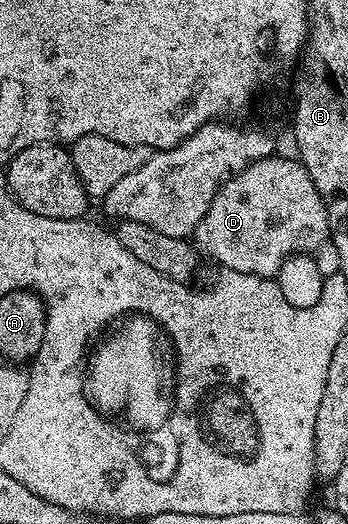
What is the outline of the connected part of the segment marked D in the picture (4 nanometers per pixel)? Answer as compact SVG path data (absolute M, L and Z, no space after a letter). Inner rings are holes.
M273 155L271 157L263 157L261 161L254 162L250 167L246 167L241 173L235 173L230 180L224 182L224 186L219 189L214 195L214 199L210 203L210 211L206 211L206 215L202 215L202 223L198 223L196 232L194 234L194 245L201 254L209 253L214 260L217 261L217 266L233 269L239 273L246 275L254 275L255 277L266 277L269 279L275 278L279 273L282 263L287 257L291 257L297 253L311 254L312 249L316 249L320 244L329 240L328 236L328 212L324 206L324 199L318 187L314 185L314 179L310 179L310 175L306 171L306 167L301 165L299 160L288 157L280 157L281 155Z

